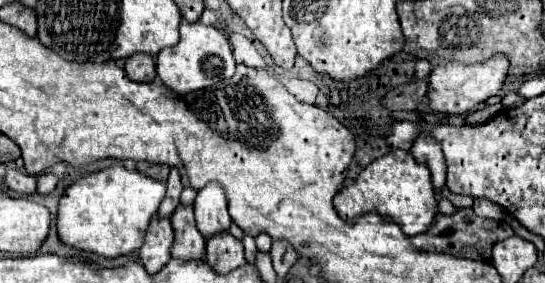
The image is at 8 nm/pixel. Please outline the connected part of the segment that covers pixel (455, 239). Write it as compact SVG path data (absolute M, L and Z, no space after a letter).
M457 209L453 215L437 213L435 221L429 225L429 229L421 235L411 237L411 241L415 241L413 245L425 253L443 253L443 255L491 261L493 245L511 235L513 235L513 229L509 225L499 225L495 221L491 221L491 223L487 221L487 225L479 225L479 217L473 213L473 209Z

